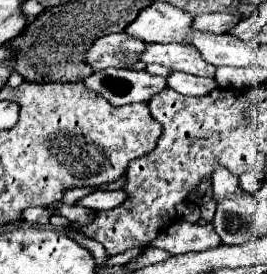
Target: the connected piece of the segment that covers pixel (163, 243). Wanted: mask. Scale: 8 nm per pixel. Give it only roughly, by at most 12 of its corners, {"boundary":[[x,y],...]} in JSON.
{"boundary":[[187,221],[157,235],[153,247],[171,255],[219,245],[211,223]]}

